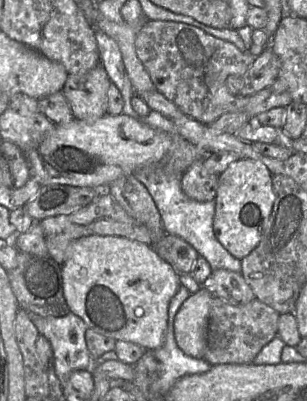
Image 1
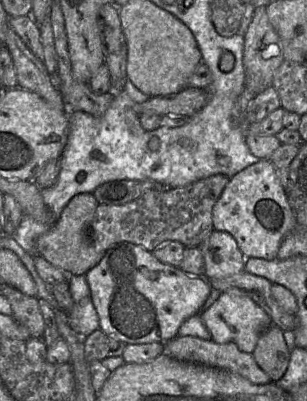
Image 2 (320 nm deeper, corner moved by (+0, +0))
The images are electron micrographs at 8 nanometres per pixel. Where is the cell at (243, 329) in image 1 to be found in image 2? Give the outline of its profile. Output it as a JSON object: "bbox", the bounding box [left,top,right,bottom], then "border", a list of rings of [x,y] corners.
{"bbox":[251,325,291,382],"border":[[[271,325],[261,334],[251,354],[272,382],[279,380],[287,370],[291,355],[284,339],[284,331]]]}

